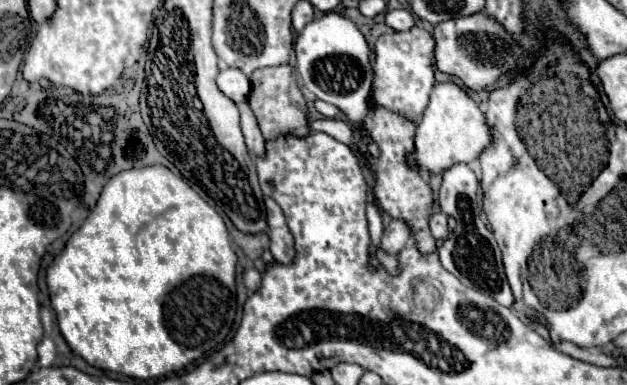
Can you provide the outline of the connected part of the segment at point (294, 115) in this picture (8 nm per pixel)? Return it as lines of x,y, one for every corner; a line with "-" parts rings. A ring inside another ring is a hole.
278,65
278,67
264,67
250,75
252,91
248,95
248,103
260,123
260,131
266,141
272,141
280,135
296,135
304,137
310,133
308,127
308,107
304,101
304,95
298,90
298,85
292,77
290,65

